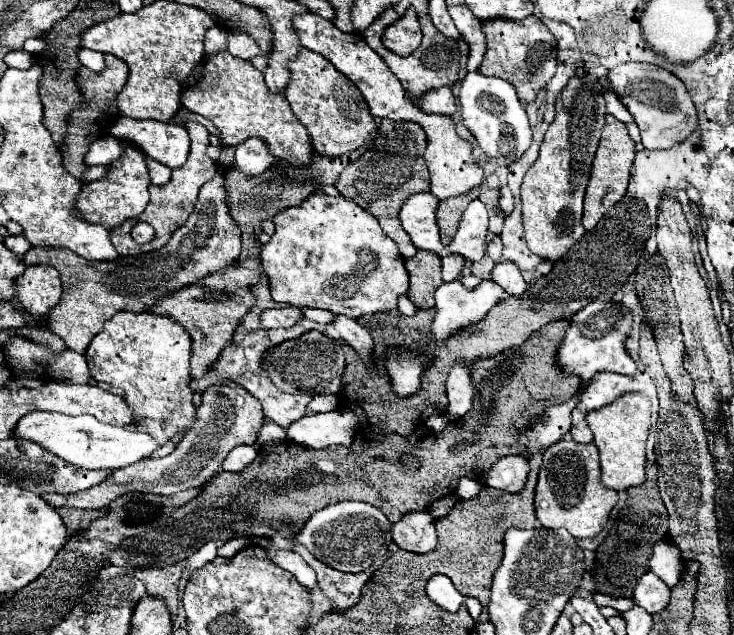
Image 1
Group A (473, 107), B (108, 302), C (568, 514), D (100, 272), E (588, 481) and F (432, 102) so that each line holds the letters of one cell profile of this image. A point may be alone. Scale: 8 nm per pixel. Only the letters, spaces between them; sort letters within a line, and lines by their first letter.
A
B D
C E
F

